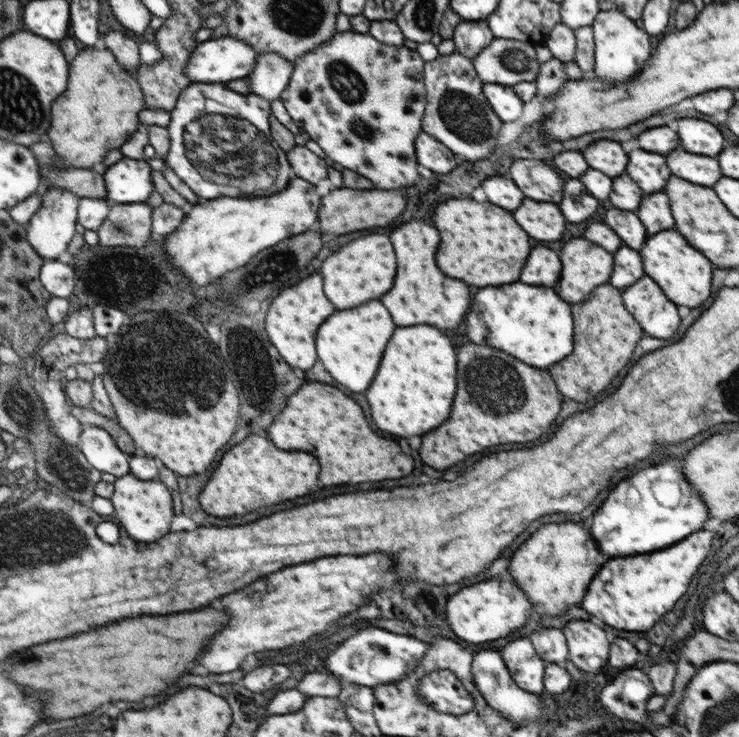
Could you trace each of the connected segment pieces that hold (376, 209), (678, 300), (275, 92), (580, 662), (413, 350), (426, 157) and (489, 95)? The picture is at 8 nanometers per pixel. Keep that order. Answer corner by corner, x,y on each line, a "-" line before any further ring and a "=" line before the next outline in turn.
340,188
330,192
322,198
318,218
320,218
320,232
322,234
348,234
372,226
386,226
390,224
402,210
406,208
406,200
402,190
352,190
=
662,230
646,240
644,248
640,250
640,256
644,260
644,272
656,280
656,284
664,290
668,300
672,300
678,306
696,308
700,306
712,292
710,292
710,280
712,280
712,264
706,256
702,256
696,248
692,248
684,236
676,230
=
274,52
257,56
248,80
252,93
266,100
278,100
290,82
293,63
=
572,620
562,631
567,639
570,661
584,672
604,671
609,662
610,642
602,628
586,620
=
426,324
396,328
382,358
366,392
374,424
396,436
420,436
446,422
456,396
456,350
448,336
=
423,130
418,133
415,140
415,152
418,162
432,172
450,172
454,170
460,162
456,156
=
483,83
482,90
492,110
500,117
502,122
518,120
522,112
523,100
516,96
512,87
501,84

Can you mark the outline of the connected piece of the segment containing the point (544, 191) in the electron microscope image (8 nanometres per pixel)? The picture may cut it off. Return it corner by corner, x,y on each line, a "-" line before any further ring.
516,160
510,168
510,178
532,200
560,202
564,180
554,168
540,160

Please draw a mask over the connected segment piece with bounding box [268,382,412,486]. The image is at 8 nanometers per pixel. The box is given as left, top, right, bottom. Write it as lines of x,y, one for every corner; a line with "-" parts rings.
304,384
294,396
290,396
282,414
274,420
268,430
270,440
282,450
304,450
318,458
322,472
320,480
324,486
332,484
360,484
378,482
386,478
402,478
412,472
412,458
402,452
402,448
380,438
366,422
362,408
328,384

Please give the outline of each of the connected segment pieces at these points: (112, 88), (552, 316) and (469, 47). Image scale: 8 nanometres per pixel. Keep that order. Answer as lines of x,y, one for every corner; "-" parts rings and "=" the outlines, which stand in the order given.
87,47
70,64
68,88
62,100
52,104
52,124
47,132
54,151
68,169
98,167
106,155
120,149
130,134
137,131
139,110
145,108
145,95
137,75
122,68
110,50
=
522,282
498,288
480,288
474,294
470,312
466,314
466,334
470,342
508,352
534,368
548,368
572,352
572,328
570,304
560,300
552,288
=
466,21
456,26
452,41
456,46
456,53
472,60
490,45
494,38
485,21

